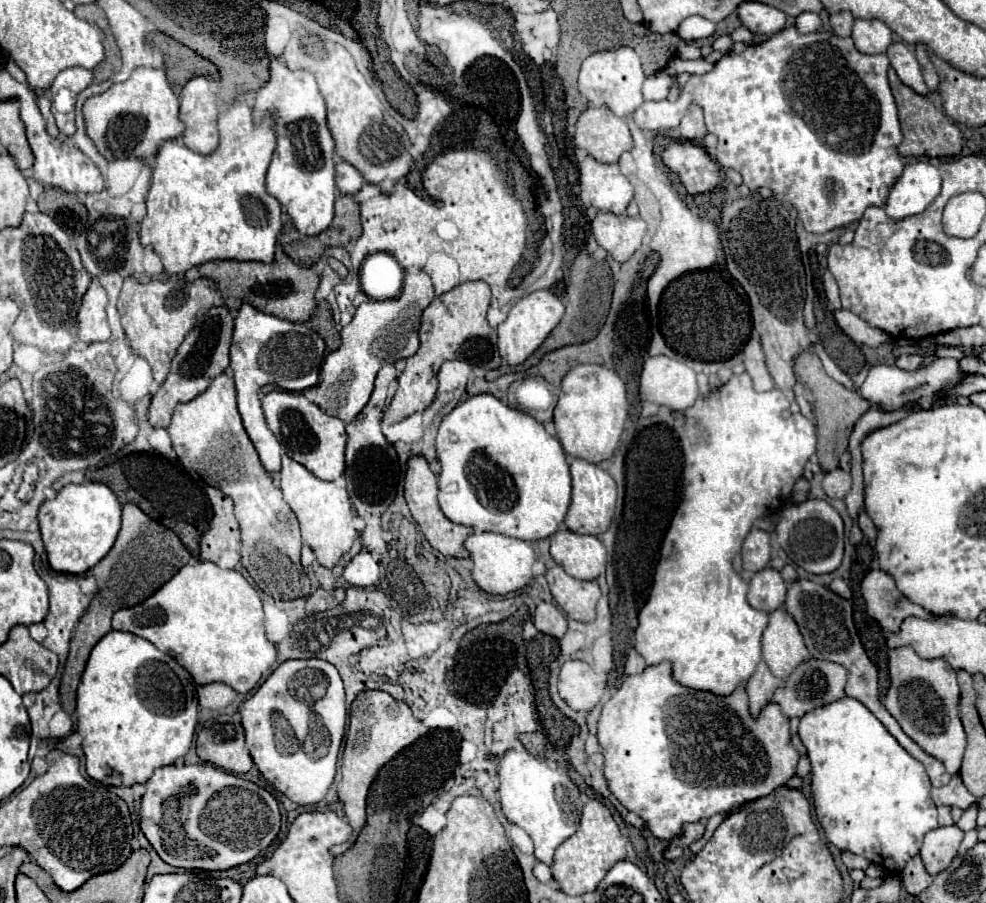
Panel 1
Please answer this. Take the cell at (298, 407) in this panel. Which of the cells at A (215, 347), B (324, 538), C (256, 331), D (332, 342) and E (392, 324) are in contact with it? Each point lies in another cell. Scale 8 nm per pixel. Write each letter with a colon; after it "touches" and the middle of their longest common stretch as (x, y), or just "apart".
A: apart
B: touches (310, 470)
C: touches (268, 427)
D: apart
E: touches (327, 413)

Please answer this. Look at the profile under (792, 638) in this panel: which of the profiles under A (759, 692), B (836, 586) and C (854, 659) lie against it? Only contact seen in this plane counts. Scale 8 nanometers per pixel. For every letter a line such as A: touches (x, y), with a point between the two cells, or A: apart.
A: touches (771, 670)
B: apart
C: touches (798, 628)

